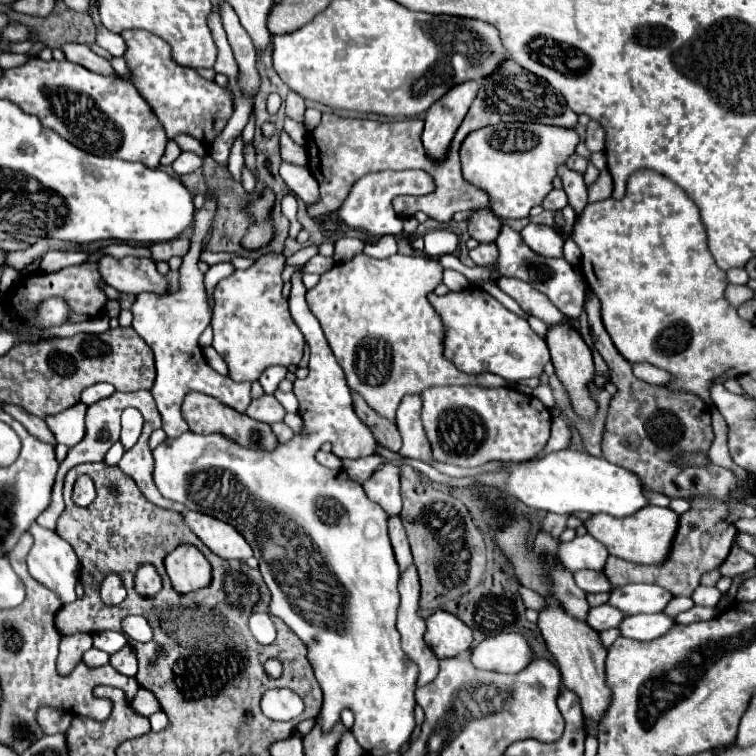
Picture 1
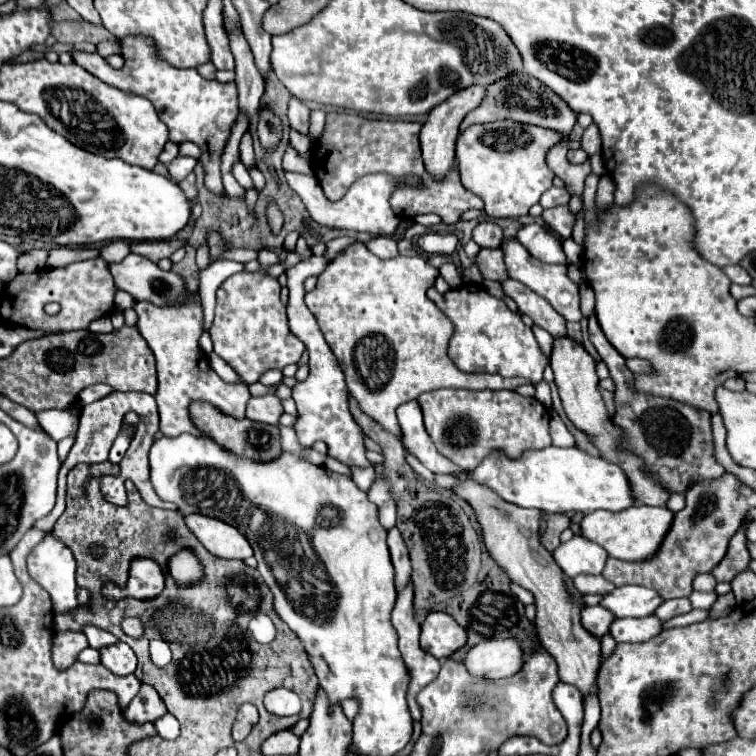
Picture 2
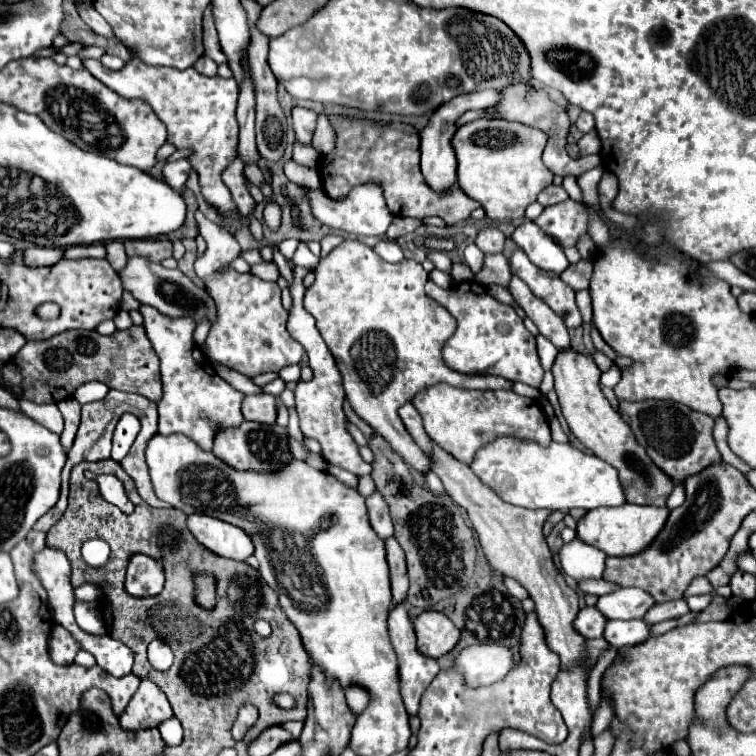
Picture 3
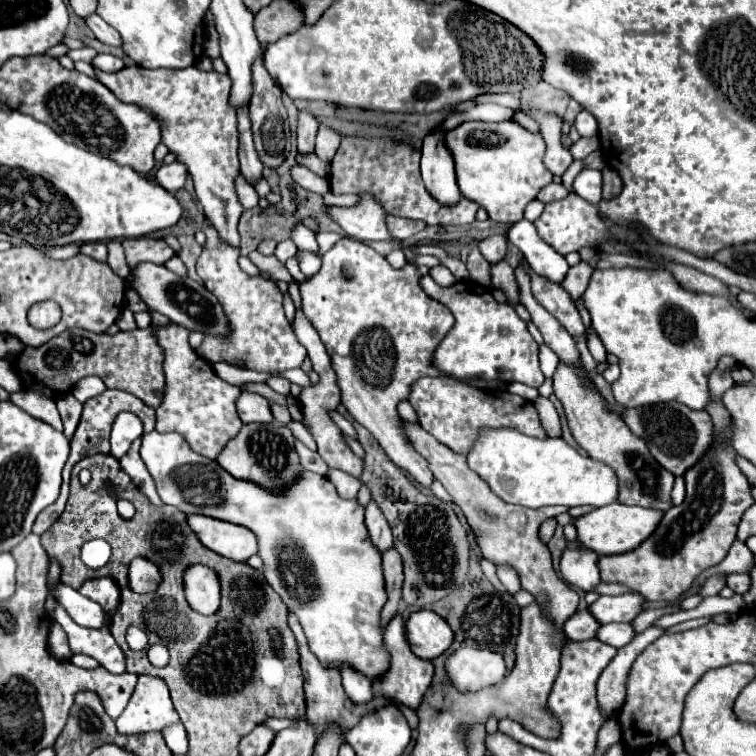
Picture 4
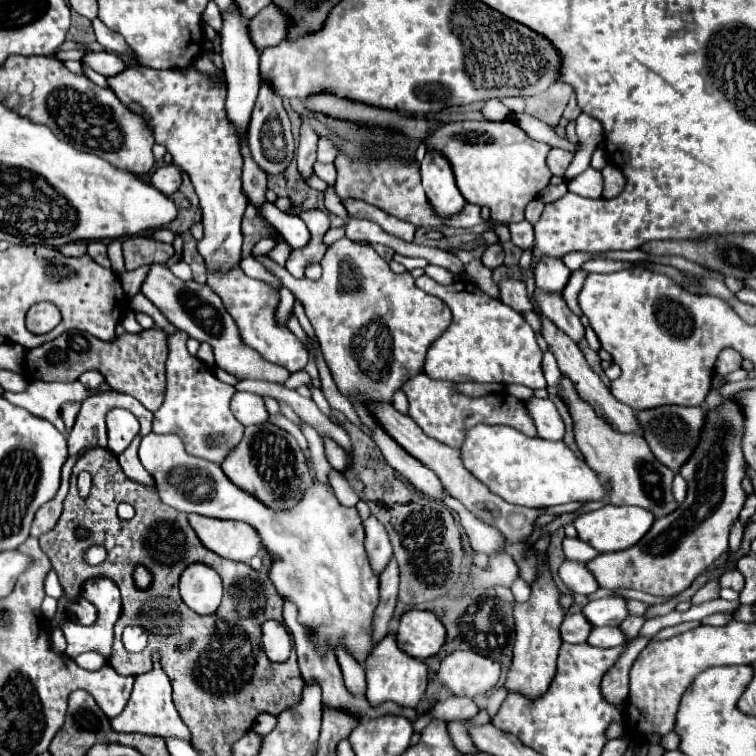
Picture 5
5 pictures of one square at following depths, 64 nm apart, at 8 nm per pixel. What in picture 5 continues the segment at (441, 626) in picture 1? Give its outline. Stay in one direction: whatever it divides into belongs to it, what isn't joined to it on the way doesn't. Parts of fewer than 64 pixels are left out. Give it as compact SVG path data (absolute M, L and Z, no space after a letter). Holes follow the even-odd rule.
M410 610L400 618L398 642L402 650L418 660L436 656L446 642L444 624L428 610Z

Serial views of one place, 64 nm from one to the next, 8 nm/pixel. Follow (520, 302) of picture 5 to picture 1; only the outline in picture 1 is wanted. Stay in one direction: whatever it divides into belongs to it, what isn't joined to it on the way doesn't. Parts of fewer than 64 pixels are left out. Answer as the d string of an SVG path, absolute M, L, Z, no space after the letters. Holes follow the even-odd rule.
M494 242L478 244L476 248L470 250L470 258L472 258L478 266L490 266L490 264L494 264L496 254L498 254L498 248L496 248Z

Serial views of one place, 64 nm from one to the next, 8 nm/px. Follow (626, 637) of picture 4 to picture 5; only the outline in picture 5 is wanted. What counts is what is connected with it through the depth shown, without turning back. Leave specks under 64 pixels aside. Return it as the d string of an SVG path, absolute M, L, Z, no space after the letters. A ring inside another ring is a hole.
M598 626L592 630L588 642L602 648L622 646L622 642L626 642L626 634L618 626Z

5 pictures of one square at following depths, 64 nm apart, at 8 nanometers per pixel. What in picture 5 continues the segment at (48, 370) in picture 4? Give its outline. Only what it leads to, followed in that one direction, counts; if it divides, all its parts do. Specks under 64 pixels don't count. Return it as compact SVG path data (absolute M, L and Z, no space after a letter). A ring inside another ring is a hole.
M158 328L138 334L120 334L112 342L104 342L82 330L70 330L62 336L26 352L24 378L42 382L74 382L80 374L96 370L118 392L126 392L140 400L148 410L156 412L164 400L164 362L166 362L166 332Z

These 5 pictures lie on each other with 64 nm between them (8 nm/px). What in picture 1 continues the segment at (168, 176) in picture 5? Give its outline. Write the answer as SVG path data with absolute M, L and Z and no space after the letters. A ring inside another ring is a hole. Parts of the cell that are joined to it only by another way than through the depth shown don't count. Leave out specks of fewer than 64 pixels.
M182 152L182 154L174 160L174 164L172 164L172 168L174 168L174 172L176 172L178 176L190 174L190 172L198 170L200 166L202 166L202 158L200 158L196 152Z

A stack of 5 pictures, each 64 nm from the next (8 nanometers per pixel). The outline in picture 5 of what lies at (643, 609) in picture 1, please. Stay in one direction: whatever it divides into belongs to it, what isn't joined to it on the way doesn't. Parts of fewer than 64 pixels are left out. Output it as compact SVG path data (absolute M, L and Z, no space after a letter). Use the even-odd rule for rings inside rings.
M608 596L608 598L588 602L584 606L584 614L586 618L590 618L592 626L618 626L628 616L626 598Z

